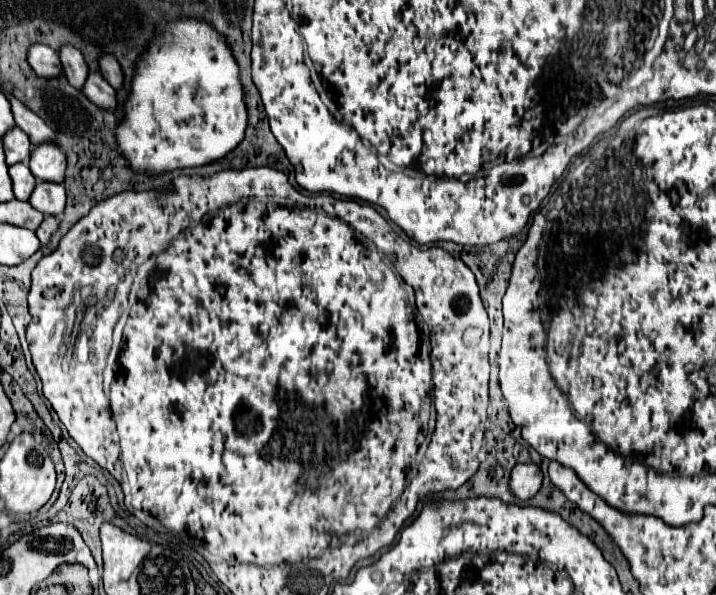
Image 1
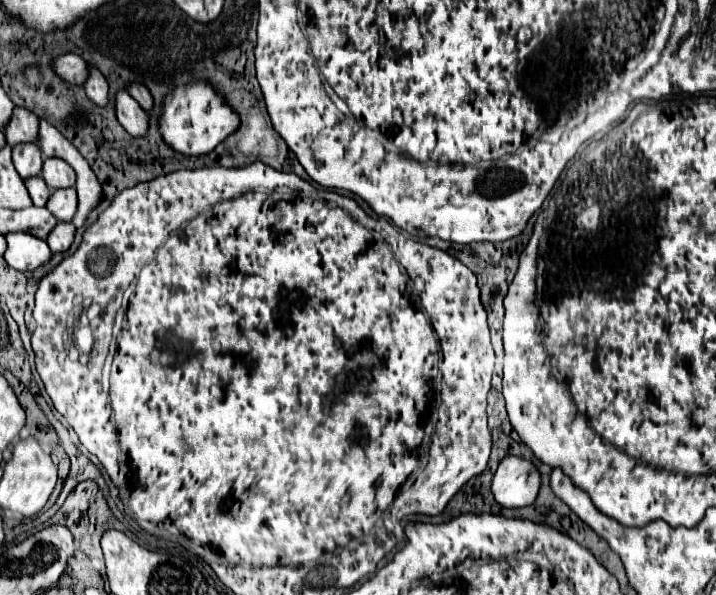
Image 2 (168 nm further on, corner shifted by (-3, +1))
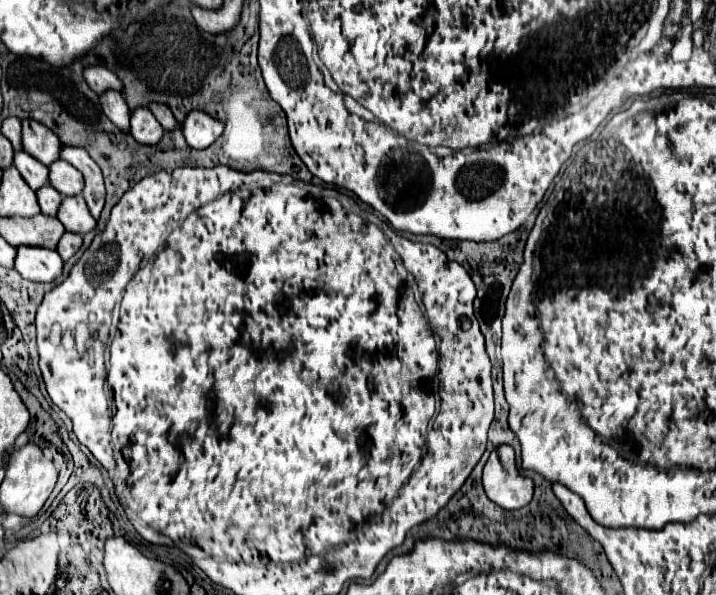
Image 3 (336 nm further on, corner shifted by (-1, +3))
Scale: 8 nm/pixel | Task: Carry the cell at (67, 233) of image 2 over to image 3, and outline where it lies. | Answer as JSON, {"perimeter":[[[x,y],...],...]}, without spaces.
{"perimeter":[[[65,232],[65,236],[61,236],[59,244],[57,244],[57,252],[63,260],[69,260],[79,248],[81,248],[81,234],[73,234],[73,232]]]}

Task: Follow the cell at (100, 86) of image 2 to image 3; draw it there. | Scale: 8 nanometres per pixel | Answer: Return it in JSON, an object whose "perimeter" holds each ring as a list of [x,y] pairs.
{"perimeter":[[[113,90],[103,92],[99,96],[99,104],[101,104],[105,116],[115,126],[119,126],[121,130],[129,130],[129,114],[131,114],[131,110],[127,108],[127,104],[125,104],[125,100],[123,100],[123,96],[119,92],[113,92]]]}

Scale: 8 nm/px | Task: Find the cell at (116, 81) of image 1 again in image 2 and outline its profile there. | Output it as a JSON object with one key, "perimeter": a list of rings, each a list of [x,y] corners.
{"perimeter":[[[131,84],[129,86],[129,94],[143,106],[143,110],[151,110],[153,108],[153,96],[149,94],[149,90],[141,84]]]}

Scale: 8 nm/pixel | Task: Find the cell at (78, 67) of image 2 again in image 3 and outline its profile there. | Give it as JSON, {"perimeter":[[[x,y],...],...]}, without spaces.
{"perimeter":[[[85,66],[83,78],[89,84],[89,88],[93,92],[97,92],[97,94],[101,94],[101,92],[105,92],[109,88],[121,90],[121,82],[117,80],[117,76],[111,70],[103,68],[103,66]]]}

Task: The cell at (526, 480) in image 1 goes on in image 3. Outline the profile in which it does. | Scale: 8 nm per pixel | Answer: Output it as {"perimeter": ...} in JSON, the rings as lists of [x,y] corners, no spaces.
{"perimeter":[[[499,446],[491,452],[483,468],[483,486],[497,506],[505,510],[523,508],[533,498],[533,480],[519,474],[511,446]]]}

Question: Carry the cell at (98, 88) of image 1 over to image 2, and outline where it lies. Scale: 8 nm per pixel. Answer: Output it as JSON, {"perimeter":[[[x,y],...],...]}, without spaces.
{"perimeter":[[[119,92],[117,94],[117,118],[123,124],[123,128],[131,134],[131,136],[145,136],[149,130],[149,116],[147,112],[143,112],[143,108],[129,96],[129,92]]]}

